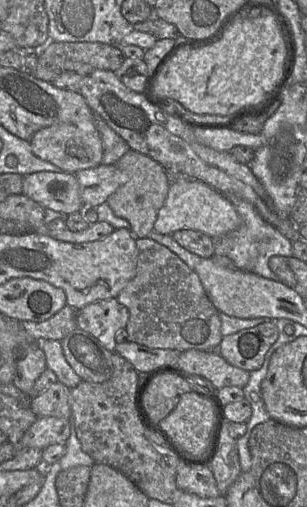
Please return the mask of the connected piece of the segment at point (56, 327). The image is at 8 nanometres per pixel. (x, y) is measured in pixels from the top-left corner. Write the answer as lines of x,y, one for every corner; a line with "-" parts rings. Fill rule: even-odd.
65,305
52,317
43,322
20,321
20,323
35,340
51,339
61,341
65,336
78,328
76,311
69,305

